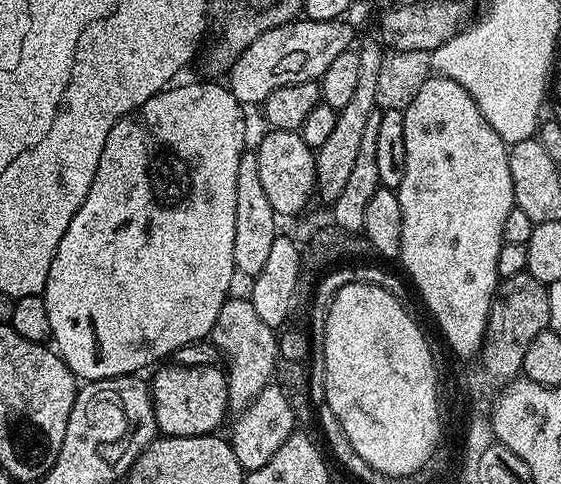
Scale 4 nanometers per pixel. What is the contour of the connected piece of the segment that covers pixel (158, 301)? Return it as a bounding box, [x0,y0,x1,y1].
[44,81,248,382]

